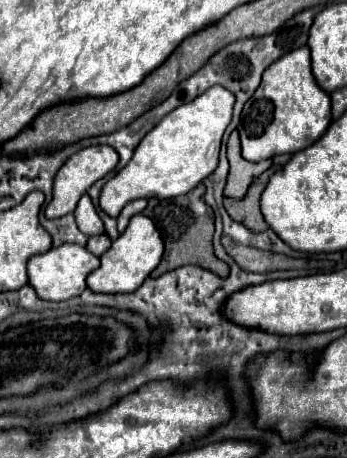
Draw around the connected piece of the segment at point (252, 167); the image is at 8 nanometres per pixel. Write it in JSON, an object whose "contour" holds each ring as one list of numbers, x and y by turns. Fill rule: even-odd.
{"contour":[[236,130,230,134,226,146,228,146,228,160,230,160,230,174,224,188,224,196,244,198,252,180,258,178,264,170,268,170,272,166,272,160,268,158,260,162,248,162,246,158,242,158,240,136]]}

